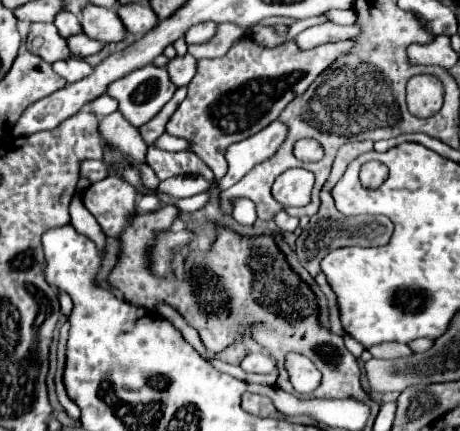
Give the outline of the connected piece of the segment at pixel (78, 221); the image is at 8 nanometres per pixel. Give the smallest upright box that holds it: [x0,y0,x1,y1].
[71,195,105,255]

